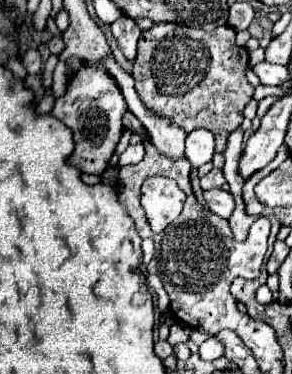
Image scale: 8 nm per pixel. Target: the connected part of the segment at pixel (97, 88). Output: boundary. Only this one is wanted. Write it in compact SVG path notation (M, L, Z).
M82 63L82 67L70 77L66 93L56 99L50 115L62 121L74 133L74 151L68 157L68 163L78 167L84 173L102 175L106 169L122 133L124 133L124 113L126 101L122 99L122 91L118 89L114 77L102 69L102 65Z

